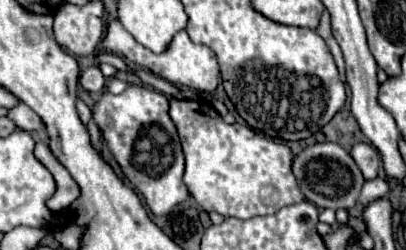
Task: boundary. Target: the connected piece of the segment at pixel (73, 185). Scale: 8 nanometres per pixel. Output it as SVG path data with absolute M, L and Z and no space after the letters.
M44 141L36 143L36 151L34 151L36 159L52 173L52 177L56 179L56 193L52 195L52 199L48 201L48 207L54 213L64 213L78 197L80 197L80 187L78 183L72 179L72 175L66 171L66 167L52 155L50 147Z

